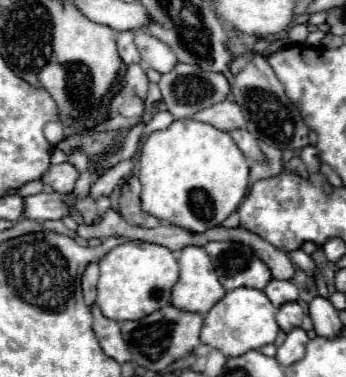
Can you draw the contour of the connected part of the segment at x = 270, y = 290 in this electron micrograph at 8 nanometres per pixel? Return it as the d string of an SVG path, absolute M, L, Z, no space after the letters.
M272 279L268 283L268 287L264 289L266 297L272 301L274 307L280 307L288 301L298 301L298 289L296 285L292 285L292 281L280 281L280 279Z

